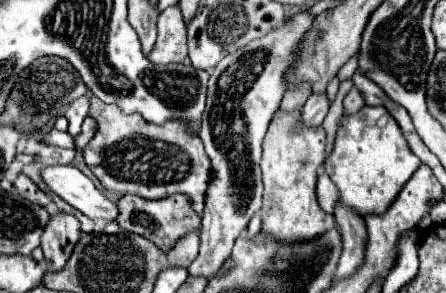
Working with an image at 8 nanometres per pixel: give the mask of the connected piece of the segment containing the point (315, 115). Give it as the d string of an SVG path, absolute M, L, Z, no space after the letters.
M310 95L300 111L300 123L304 123L306 127L320 127L326 113L328 113L326 95Z

